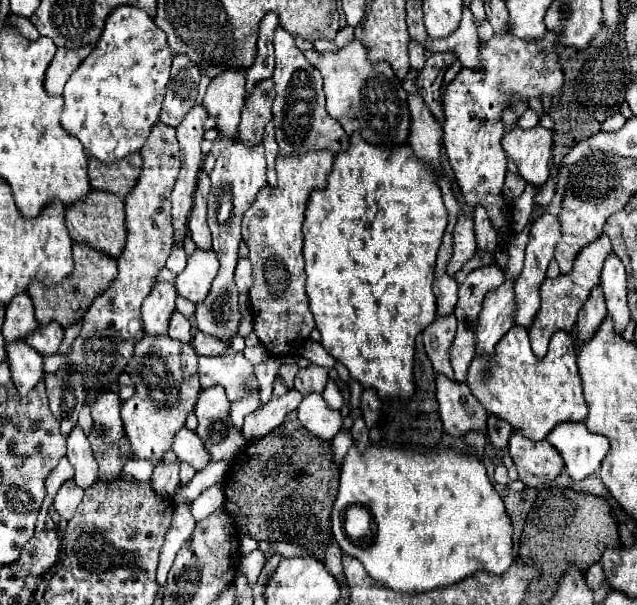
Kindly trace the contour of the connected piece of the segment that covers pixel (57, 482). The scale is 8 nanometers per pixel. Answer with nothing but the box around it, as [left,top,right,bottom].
[36,457,74,531]

